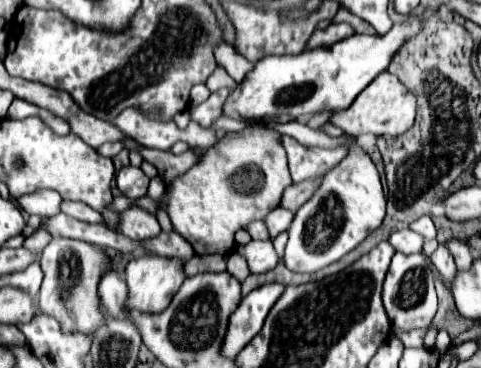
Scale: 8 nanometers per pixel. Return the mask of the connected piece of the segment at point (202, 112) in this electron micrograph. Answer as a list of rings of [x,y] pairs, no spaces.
[[[220,88],[218,92],[212,92],[206,102],[190,110],[192,120],[198,122],[202,128],[210,128],[210,124],[222,116],[222,104],[228,94],[230,94],[230,88]]]

